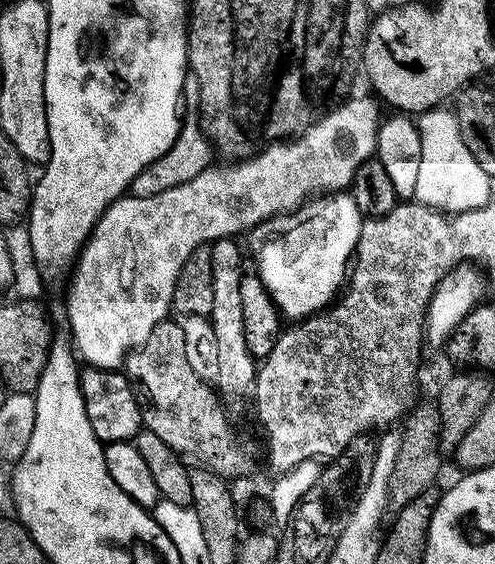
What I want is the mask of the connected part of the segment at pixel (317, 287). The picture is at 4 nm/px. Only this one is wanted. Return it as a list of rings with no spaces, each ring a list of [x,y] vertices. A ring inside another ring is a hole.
[[[330,191],[299,205],[285,218],[291,229],[290,241],[274,241],[270,221],[261,221],[249,230],[250,249],[258,260],[256,272],[283,318],[309,317],[339,296],[348,277],[363,220],[356,199],[349,192]]]

